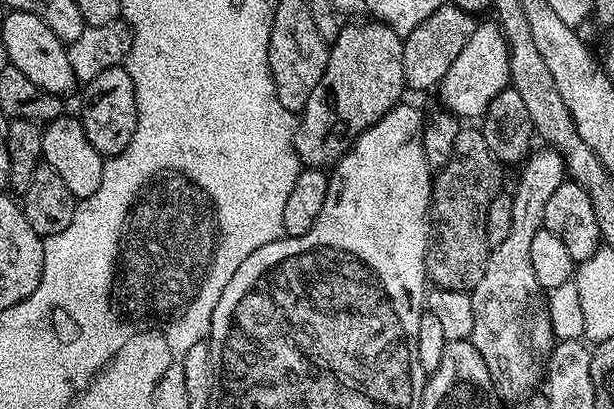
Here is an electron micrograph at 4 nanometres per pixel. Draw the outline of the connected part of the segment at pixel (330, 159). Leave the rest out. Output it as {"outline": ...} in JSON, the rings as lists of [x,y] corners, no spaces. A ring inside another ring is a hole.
{"outline":[[[362,21],[347,22],[342,32],[334,38],[334,42],[329,44],[330,56],[324,69],[324,77],[320,77],[320,85],[312,89],[308,105],[300,112],[294,148],[306,167],[326,169],[337,163],[372,124],[380,121],[380,117],[384,117],[398,106],[403,98],[402,91],[407,90],[404,77],[403,36],[397,35],[387,23],[358,22]]]}

